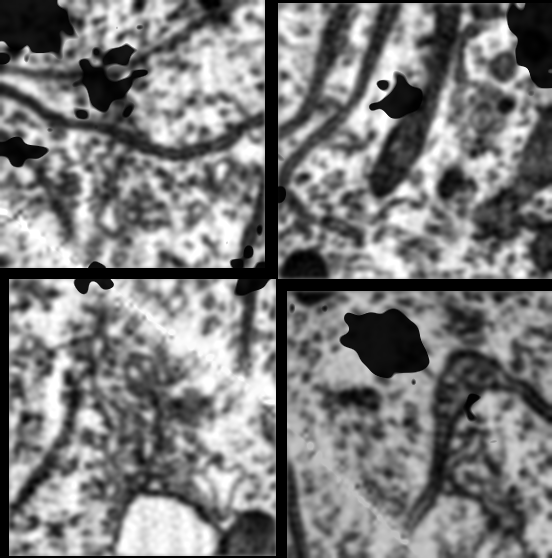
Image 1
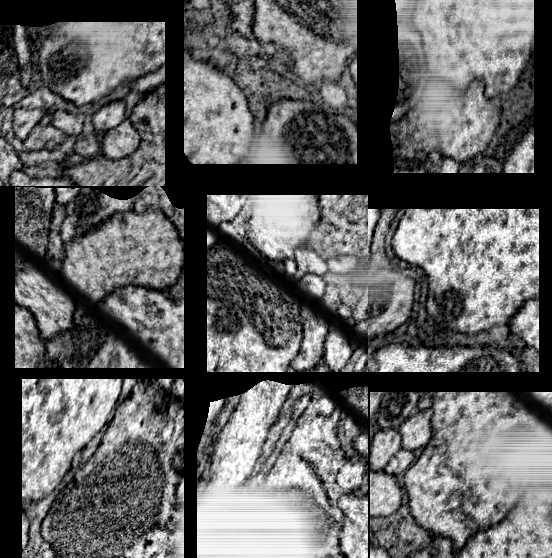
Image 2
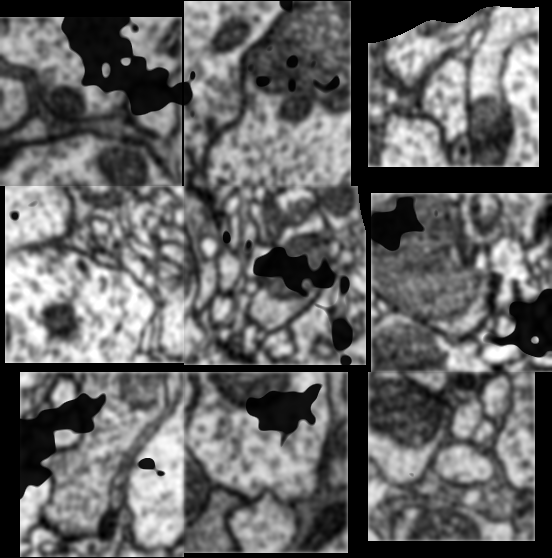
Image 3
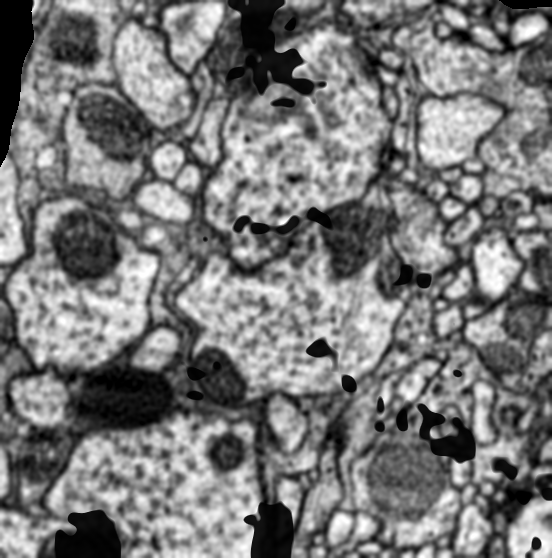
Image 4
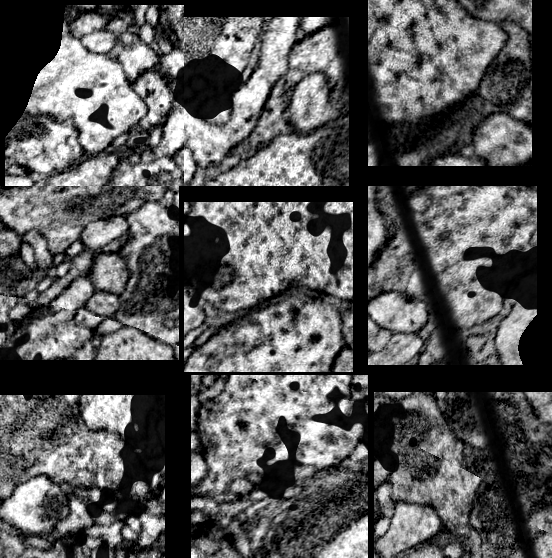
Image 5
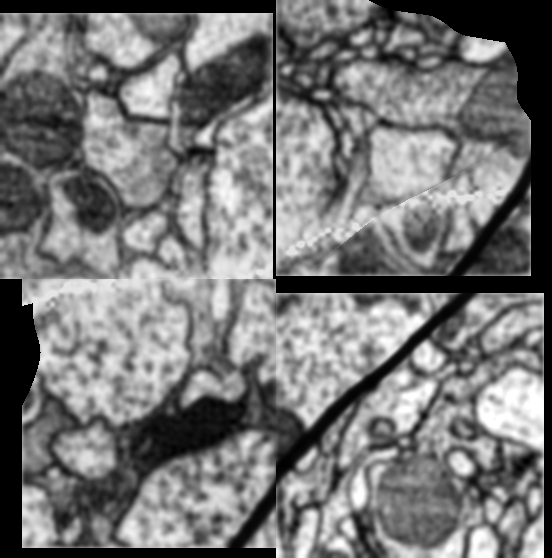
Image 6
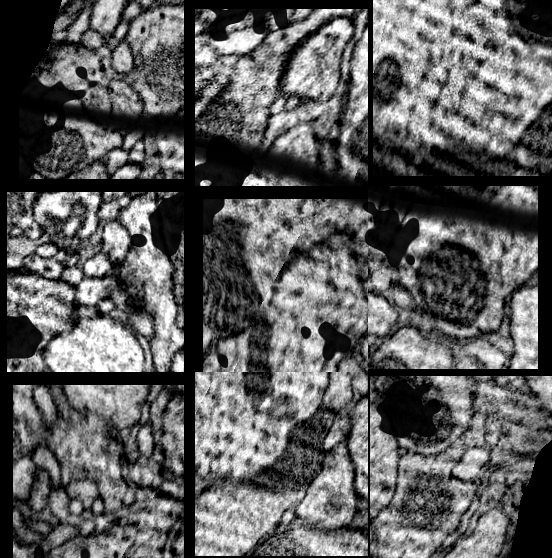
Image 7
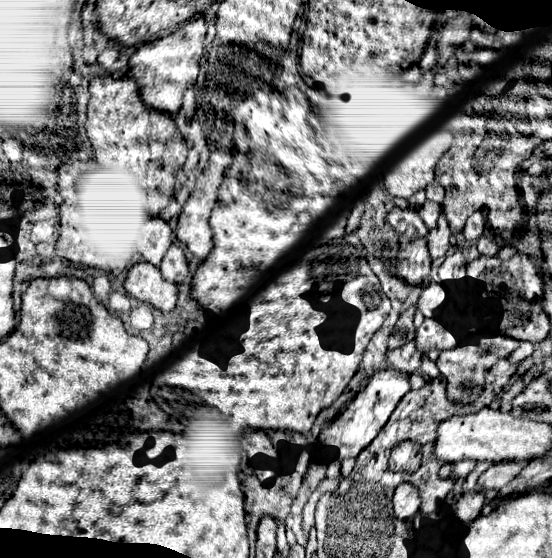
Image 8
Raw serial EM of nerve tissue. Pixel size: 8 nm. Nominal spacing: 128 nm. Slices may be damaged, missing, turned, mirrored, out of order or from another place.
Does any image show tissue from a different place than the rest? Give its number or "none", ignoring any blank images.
1

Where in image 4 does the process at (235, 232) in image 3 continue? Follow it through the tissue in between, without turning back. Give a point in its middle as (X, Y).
(451, 210)

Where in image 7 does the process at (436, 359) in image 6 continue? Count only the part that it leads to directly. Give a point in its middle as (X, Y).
(113, 160)

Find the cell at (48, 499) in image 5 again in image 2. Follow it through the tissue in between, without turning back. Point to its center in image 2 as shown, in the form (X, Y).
(108, 117)

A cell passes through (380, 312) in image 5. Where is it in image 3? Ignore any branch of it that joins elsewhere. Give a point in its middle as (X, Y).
(459, 462)

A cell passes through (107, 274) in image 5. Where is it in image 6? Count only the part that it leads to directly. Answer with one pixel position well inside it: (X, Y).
(462, 235)

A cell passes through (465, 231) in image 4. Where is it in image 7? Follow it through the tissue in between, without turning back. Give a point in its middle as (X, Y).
(117, 239)

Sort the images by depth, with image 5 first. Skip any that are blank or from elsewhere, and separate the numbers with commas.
5, 6, 8, 4, 7, 3, 2

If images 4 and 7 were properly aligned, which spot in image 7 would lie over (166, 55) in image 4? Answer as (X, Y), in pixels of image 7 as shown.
(357, 471)

